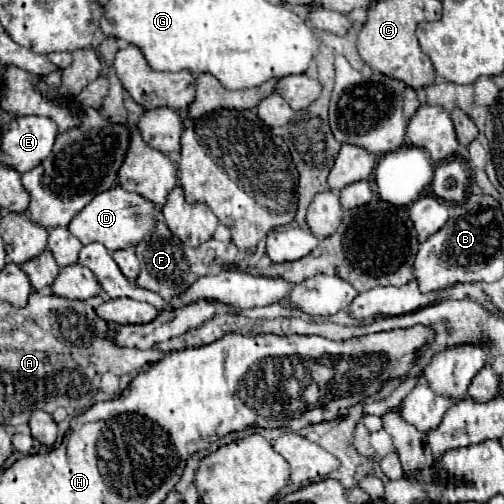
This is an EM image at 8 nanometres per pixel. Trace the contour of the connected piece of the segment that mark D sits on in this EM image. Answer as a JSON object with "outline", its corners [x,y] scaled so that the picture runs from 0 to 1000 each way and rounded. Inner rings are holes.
{"outline":[[[236,365],[212,381],[192,385],[137,444],[137,456],[145,468],[161,476],[161,484],[200,480],[212,496],[228,500],[252,488],[272,488],[284,472],[292,472],[300,460],[308,460],[312,444],[312,409],[300,405],[300,397],[252,381]]]}

